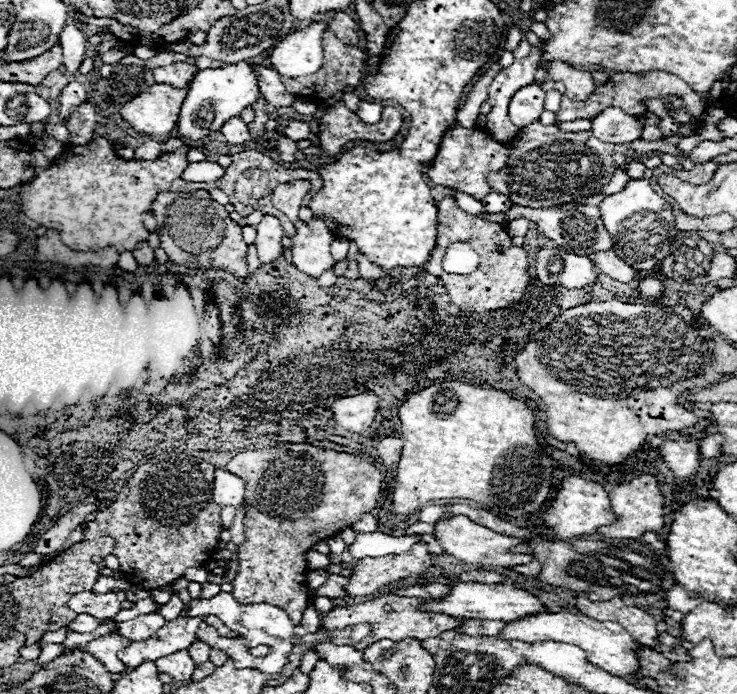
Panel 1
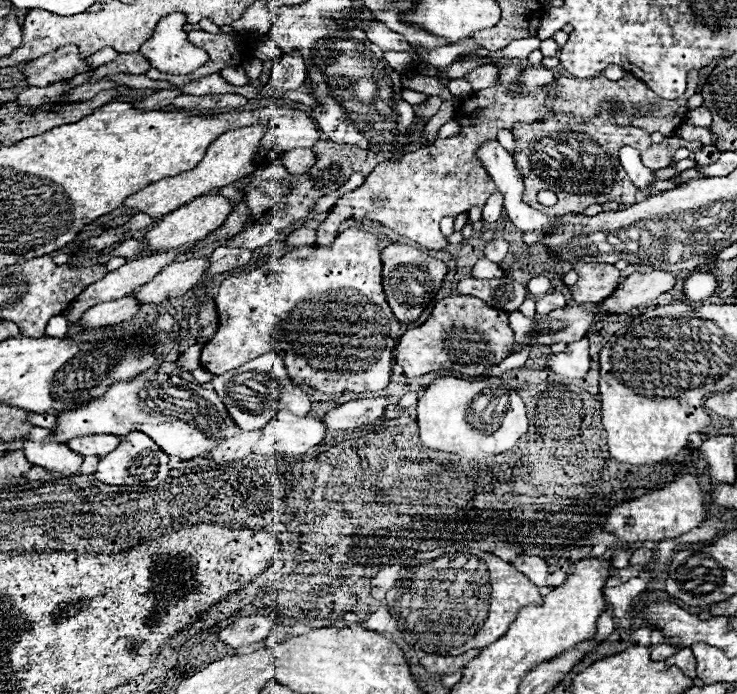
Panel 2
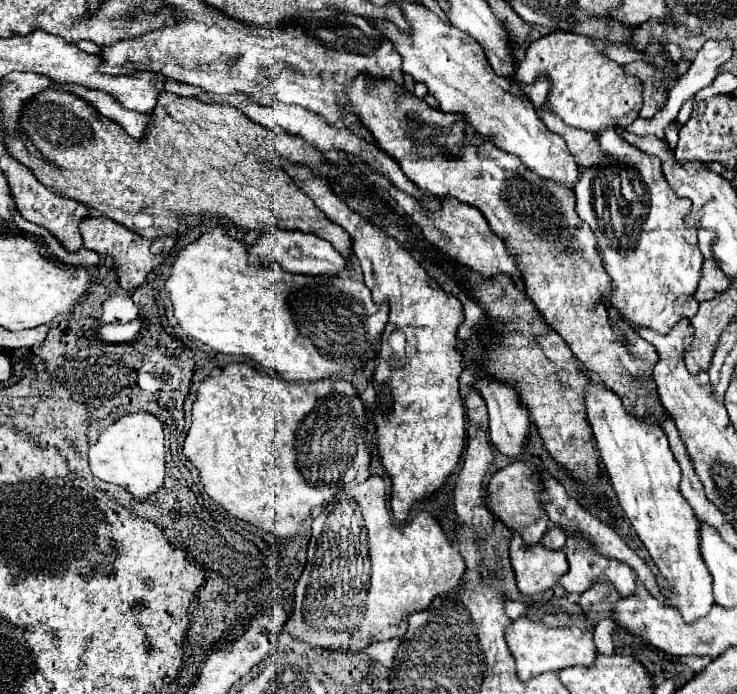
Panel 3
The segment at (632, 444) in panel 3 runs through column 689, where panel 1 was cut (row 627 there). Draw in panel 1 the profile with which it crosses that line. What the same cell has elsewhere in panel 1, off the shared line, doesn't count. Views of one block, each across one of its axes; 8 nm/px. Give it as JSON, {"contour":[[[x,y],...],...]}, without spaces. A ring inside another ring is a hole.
{"contour":[[[540,612],[530,614],[528,618],[520,618],[520,622],[506,622],[504,630],[500,632],[500,640],[522,640],[522,642],[538,642],[538,640],[554,640],[564,644],[574,644],[586,652],[588,662],[594,666],[600,666],[608,674],[624,676],[634,674],[640,666],[632,652],[632,646],[636,642],[630,638],[630,634],[618,626],[616,622],[598,622],[592,618],[586,618],[582,614],[568,614],[568,612]]]}

